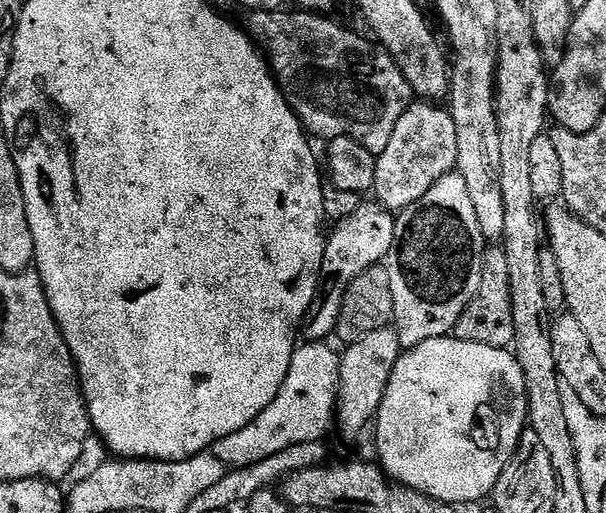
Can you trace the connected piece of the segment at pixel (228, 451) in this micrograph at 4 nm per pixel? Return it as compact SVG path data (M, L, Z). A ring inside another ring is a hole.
M303 341L295 349L288 376L276 400L272 400L272 404L252 420L252 424L214 443L212 453L226 468L260 464L260 460L268 460L268 456L276 456L276 452L284 452L284 448L292 448L292 444L323 441L327 437L325 434L335 429L342 360L339 351L328 345L325 341Z

